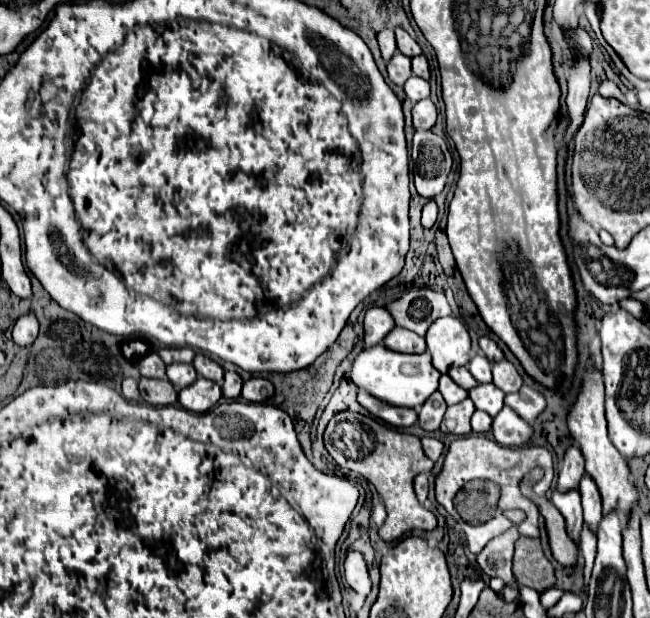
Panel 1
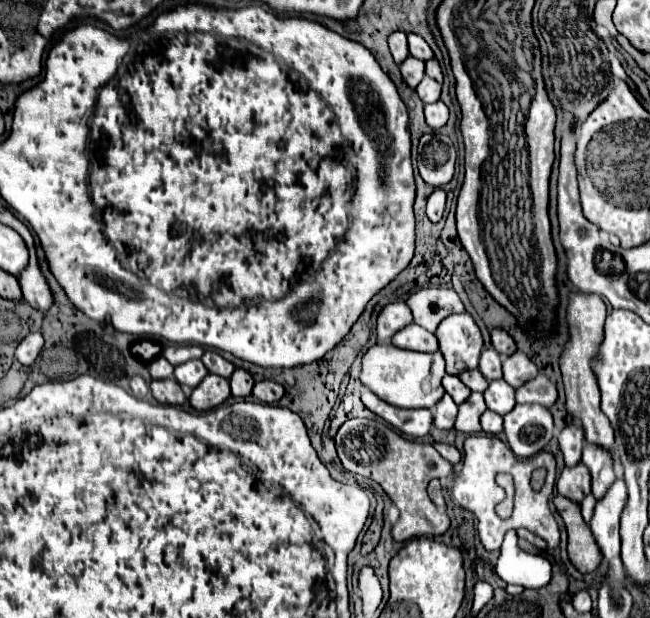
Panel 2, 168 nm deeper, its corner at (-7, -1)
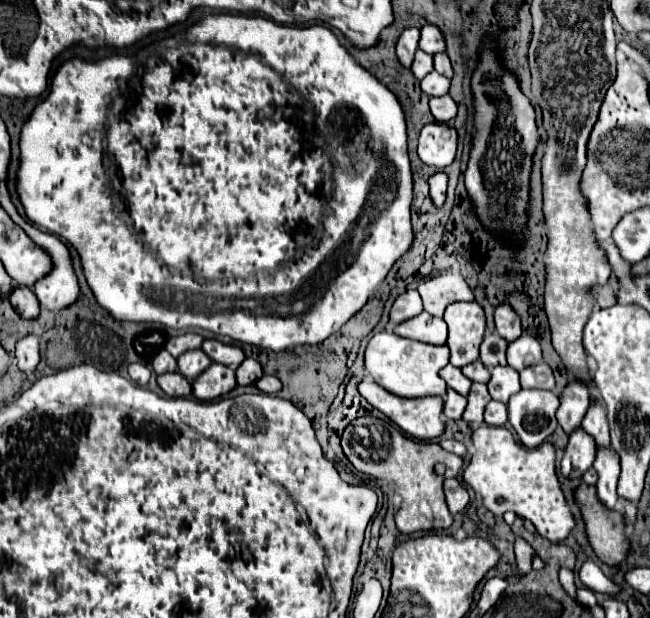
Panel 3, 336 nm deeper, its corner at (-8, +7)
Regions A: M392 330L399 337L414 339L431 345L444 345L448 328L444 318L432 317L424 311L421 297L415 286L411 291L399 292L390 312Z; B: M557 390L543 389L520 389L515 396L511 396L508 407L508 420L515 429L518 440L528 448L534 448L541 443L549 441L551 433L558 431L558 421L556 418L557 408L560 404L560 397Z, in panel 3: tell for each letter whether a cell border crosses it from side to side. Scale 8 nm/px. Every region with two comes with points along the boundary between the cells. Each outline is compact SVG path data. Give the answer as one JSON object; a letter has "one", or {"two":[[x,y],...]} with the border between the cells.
{"A":{"two":[[423,311],[398,322],[392,327]]},"B":"one"}

